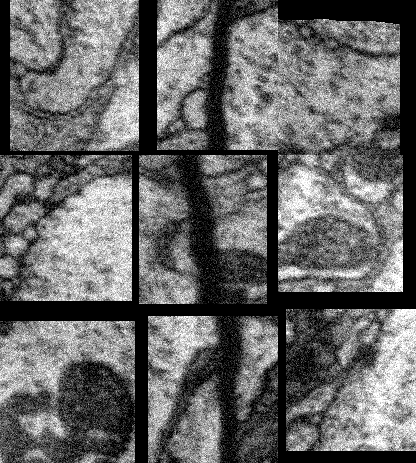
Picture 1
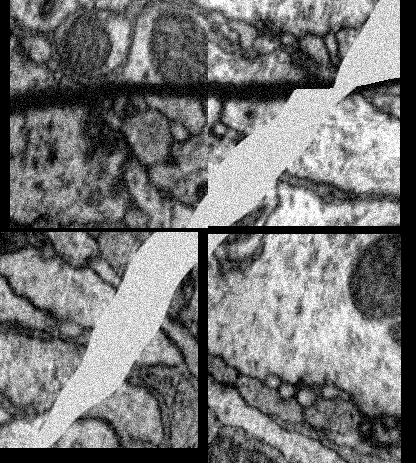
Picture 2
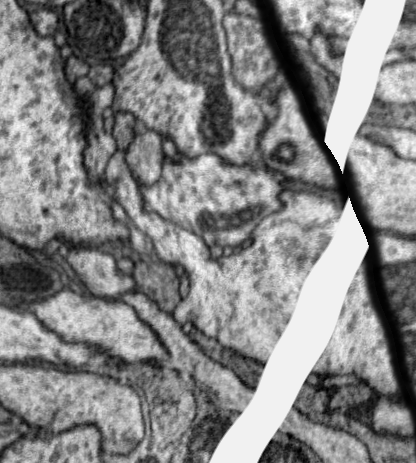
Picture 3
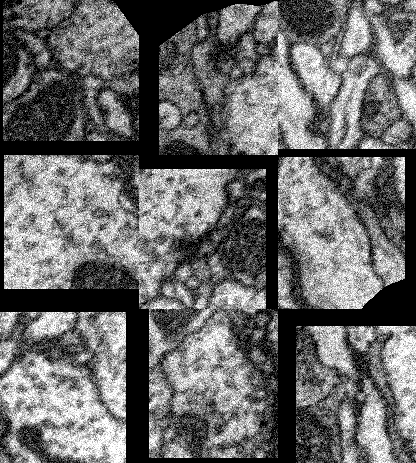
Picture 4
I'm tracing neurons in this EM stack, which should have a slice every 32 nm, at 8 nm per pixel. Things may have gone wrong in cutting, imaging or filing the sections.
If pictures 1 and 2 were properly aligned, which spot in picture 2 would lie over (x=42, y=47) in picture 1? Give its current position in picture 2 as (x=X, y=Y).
(x=93, y=434)

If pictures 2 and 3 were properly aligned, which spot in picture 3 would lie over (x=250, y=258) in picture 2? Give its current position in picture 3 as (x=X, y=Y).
(x=241, y=246)

